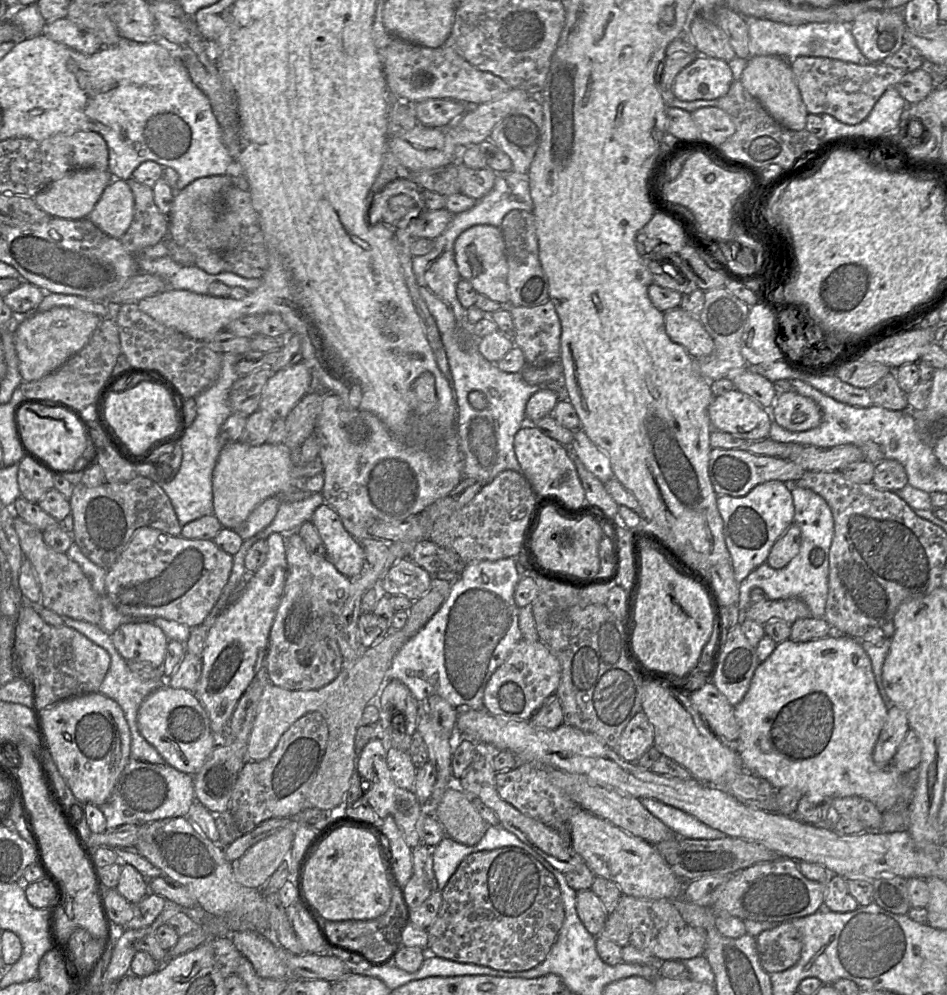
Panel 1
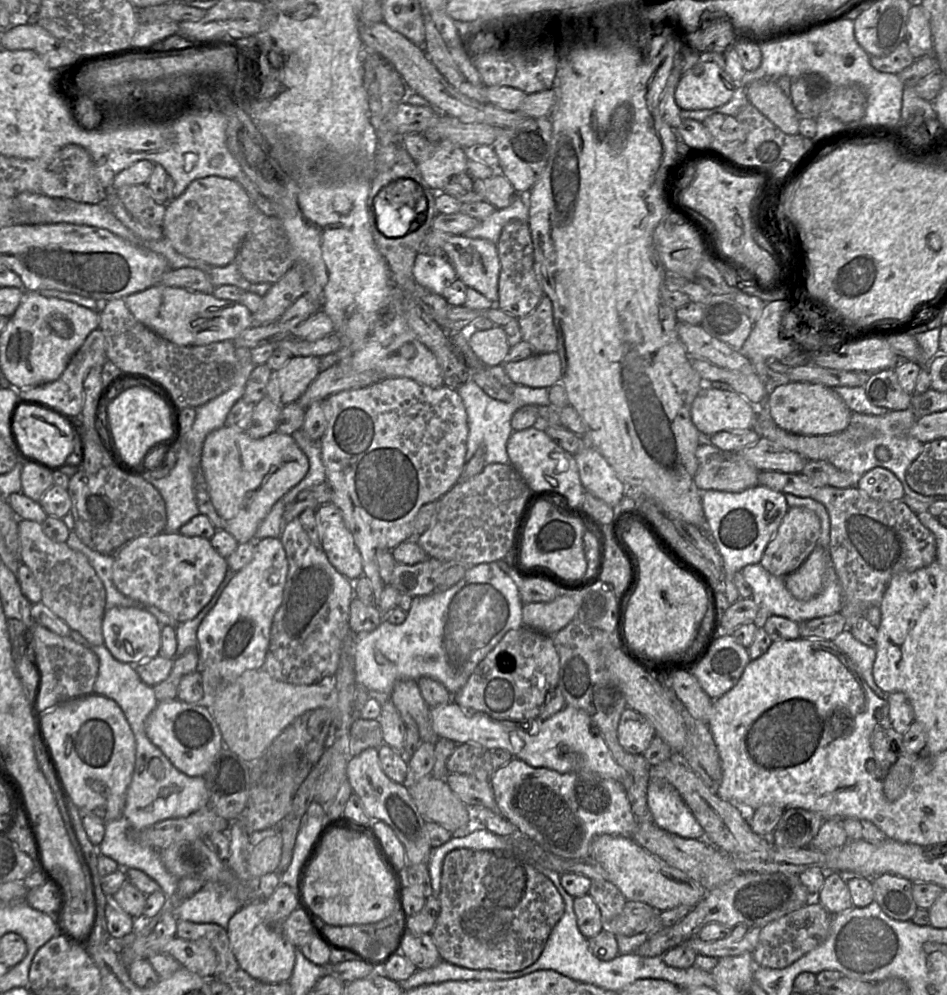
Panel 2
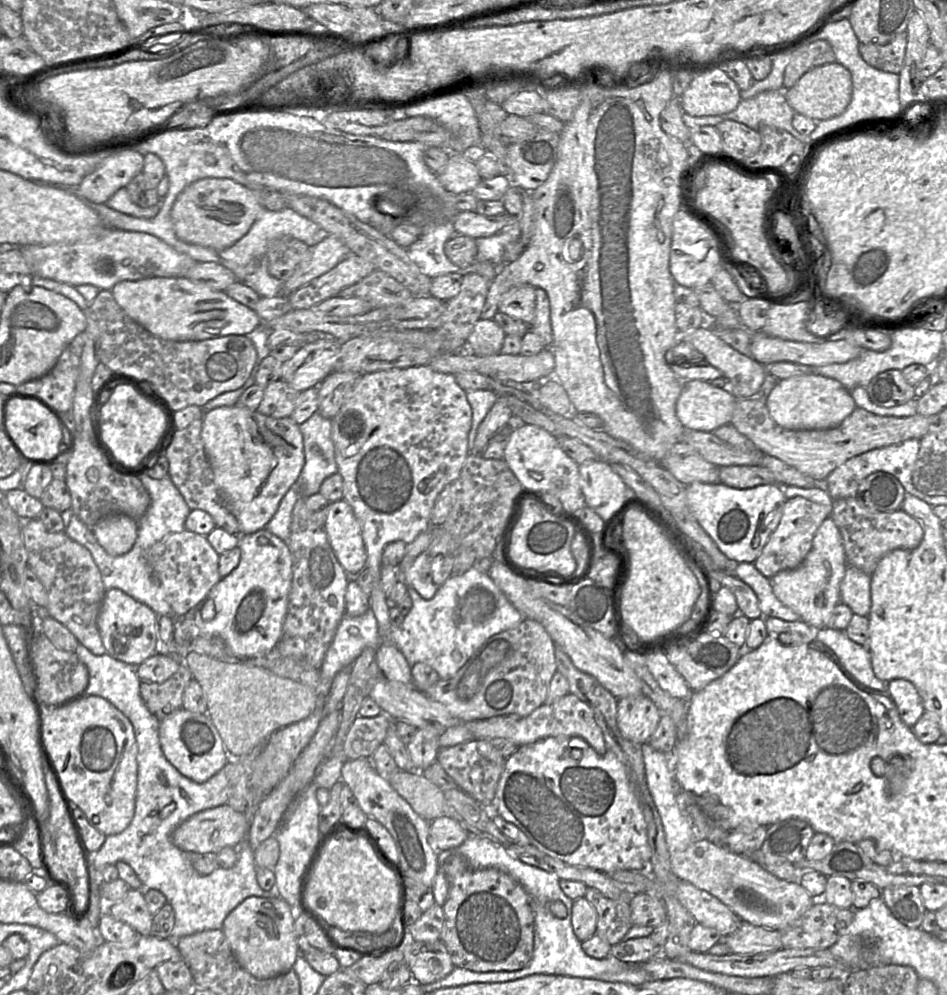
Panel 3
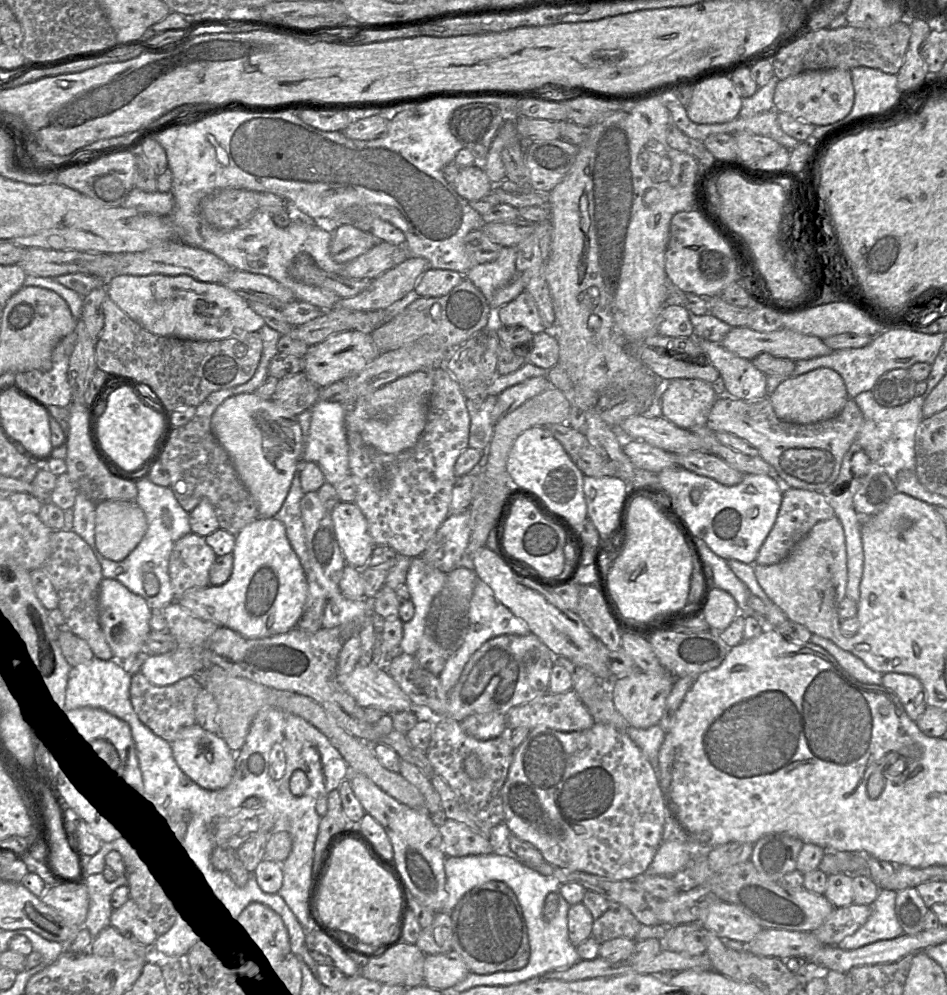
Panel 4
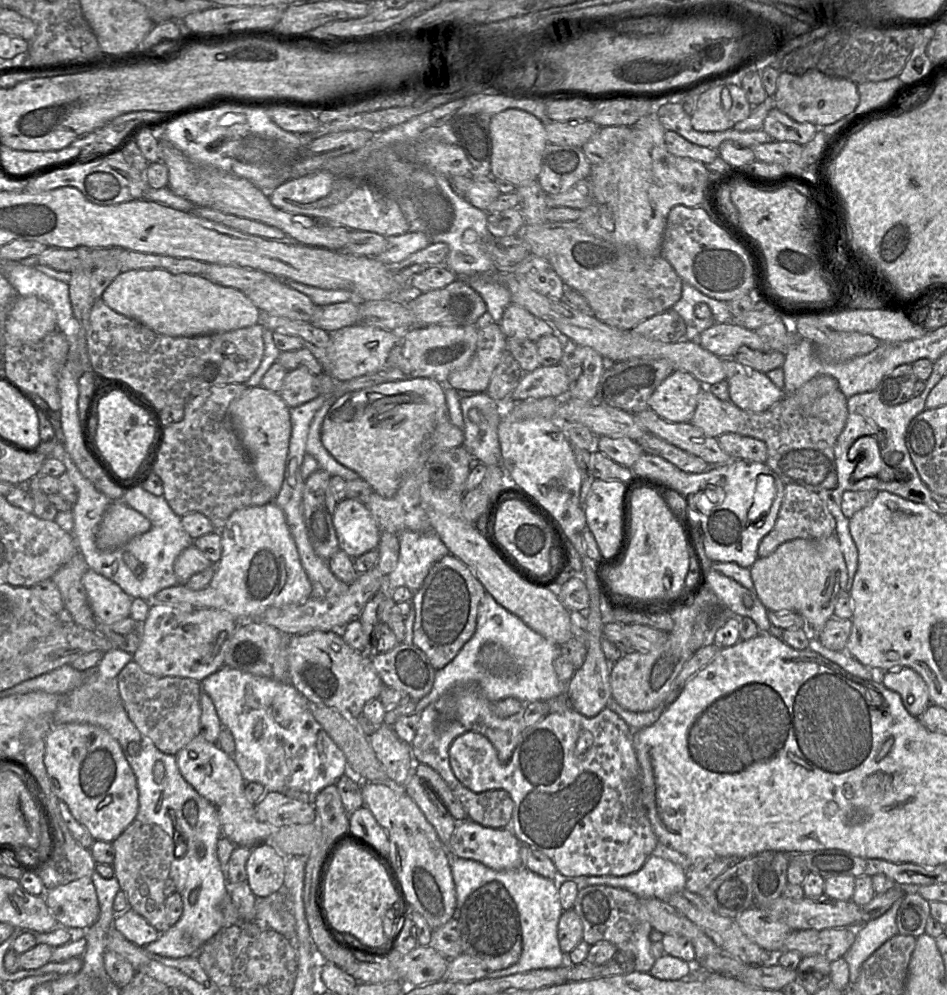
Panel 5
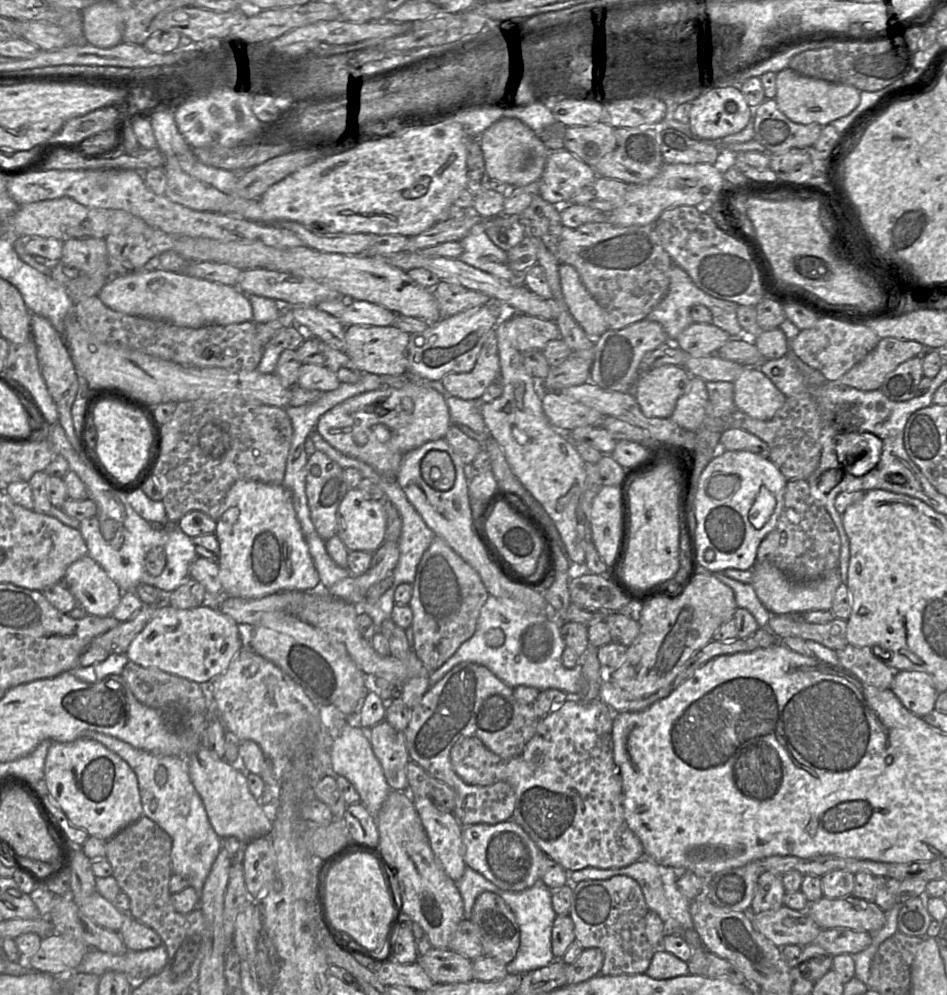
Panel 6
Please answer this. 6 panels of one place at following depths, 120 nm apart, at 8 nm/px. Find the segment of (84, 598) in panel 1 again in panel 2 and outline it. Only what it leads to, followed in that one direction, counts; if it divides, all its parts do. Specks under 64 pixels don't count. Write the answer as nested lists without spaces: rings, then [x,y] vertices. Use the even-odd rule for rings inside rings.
[[[18,519],[18,534],[21,563],[28,566],[41,589],[43,610],[62,619],[91,644],[104,645],[102,621],[106,611],[106,593],[88,558],[65,542],[52,541],[43,533],[38,522]]]

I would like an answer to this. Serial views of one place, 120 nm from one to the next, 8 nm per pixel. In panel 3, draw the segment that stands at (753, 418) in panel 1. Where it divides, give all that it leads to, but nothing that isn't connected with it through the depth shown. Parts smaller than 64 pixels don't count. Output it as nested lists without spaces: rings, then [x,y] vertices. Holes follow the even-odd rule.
[[[702,380],[683,381],[676,415],[685,430],[713,432],[730,424],[737,398]]]

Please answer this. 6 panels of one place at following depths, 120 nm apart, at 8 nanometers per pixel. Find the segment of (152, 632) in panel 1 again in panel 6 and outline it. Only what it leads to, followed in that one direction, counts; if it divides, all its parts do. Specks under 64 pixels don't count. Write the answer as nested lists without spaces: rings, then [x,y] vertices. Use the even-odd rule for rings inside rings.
[[[89,555],[73,562],[62,583],[87,614],[109,616],[121,600],[122,591]]]

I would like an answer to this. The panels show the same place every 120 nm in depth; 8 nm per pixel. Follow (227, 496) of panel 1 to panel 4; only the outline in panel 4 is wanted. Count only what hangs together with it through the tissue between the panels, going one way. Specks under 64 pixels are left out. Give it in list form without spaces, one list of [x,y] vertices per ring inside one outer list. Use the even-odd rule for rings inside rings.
[[[242,393],[224,400],[211,417],[211,431],[219,444],[228,454],[241,482],[256,503],[259,517],[274,518],[280,510],[291,486],[303,455],[303,434],[301,426],[289,411],[274,401],[263,400],[255,393]]]

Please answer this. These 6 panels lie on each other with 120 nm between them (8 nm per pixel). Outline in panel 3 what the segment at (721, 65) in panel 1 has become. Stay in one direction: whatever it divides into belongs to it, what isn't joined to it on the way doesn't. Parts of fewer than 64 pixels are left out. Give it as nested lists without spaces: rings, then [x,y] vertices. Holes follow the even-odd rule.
[[[713,65],[694,75],[680,96],[684,113],[693,117],[718,116],[736,109],[741,100],[740,90],[721,67]]]

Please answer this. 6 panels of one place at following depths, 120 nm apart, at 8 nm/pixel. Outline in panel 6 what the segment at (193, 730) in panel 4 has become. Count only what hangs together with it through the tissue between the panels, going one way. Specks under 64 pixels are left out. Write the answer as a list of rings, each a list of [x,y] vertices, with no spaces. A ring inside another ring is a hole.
[[[202,746],[187,758],[187,763],[191,781],[203,801],[213,829],[221,839],[234,836],[246,844],[255,838],[270,836],[272,814],[250,792],[247,772]]]

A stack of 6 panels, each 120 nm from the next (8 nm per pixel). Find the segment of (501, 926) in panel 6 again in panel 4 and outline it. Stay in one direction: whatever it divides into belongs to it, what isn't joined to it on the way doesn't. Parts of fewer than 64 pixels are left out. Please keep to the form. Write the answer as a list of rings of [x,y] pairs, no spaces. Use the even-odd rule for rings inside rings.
[[[493,880],[471,889],[450,916],[452,949],[460,955],[470,973],[515,971],[528,964],[530,945],[524,915],[515,893],[504,882]]]

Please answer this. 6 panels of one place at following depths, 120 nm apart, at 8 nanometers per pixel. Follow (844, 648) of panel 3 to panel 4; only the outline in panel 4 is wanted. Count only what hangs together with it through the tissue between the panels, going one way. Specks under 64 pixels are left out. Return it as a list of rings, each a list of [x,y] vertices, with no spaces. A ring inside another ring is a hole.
[[[812,634],[810,642],[823,648],[832,655],[840,666],[853,678],[868,684],[882,685],[881,673],[870,669],[859,657],[838,647],[832,641]]]

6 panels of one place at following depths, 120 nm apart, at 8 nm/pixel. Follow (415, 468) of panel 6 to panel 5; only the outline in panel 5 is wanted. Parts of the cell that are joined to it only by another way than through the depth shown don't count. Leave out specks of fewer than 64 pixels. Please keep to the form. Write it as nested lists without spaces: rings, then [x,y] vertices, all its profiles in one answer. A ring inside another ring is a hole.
[[[463,447],[445,451],[426,453],[426,461],[418,473],[421,504],[431,525],[449,553],[462,561],[483,585],[495,601],[510,613],[519,617],[530,629],[556,645],[563,645],[573,634],[570,626],[570,611],[564,606],[552,589],[538,588],[520,577],[507,566],[490,548],[484,536],[475,525],[469,523],[462,514],[462,498],[465,494],[465,481],[470,473],[472,457]],[[432,464],[446,465],[450,471],[450,485],[437,488],[431,481]]]

